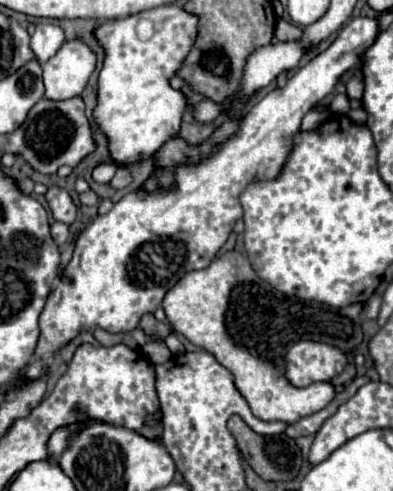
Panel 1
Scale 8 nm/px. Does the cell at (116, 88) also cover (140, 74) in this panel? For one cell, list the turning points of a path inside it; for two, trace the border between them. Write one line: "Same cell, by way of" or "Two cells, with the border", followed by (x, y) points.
Same cell, by way of (130, 88)

